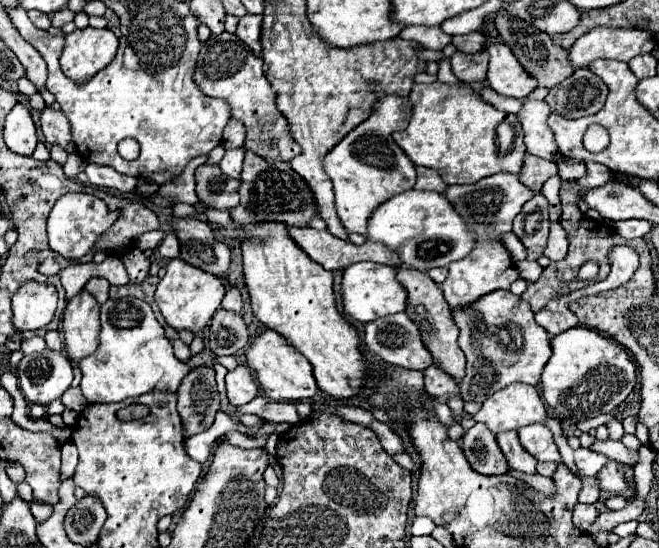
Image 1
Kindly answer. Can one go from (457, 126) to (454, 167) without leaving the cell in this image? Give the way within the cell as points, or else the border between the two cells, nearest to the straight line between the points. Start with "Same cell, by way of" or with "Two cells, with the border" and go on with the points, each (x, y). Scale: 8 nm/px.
Same cell, by way of (462, 147)

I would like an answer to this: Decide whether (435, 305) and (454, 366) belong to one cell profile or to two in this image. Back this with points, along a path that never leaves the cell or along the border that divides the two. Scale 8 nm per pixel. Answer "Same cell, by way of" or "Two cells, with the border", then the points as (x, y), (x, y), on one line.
Same cell, by way of (445, 336)

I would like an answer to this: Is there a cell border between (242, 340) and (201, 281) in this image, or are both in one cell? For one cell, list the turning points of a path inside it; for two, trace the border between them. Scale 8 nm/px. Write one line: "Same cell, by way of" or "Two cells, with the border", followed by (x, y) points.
Two cells, with the border (206, 334), (207, 327), (209, 327), (209, 323), (211, 323), (213, 315), (216, 313), (216, 310), (221, 309)

